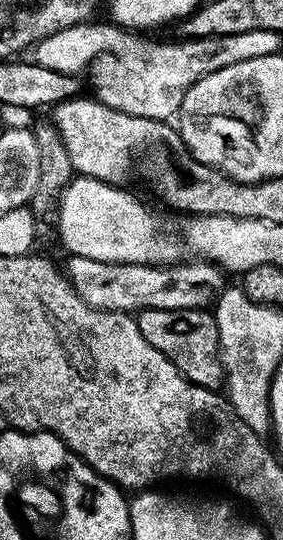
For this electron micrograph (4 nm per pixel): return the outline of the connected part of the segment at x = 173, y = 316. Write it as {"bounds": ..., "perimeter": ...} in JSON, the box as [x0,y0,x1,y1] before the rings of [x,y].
{"bounds":[136,310,225,391],"perimeter":[[[141,310],[136,318],[138,328],[162,356],[170,359],[194,384],[219,391],[225,385],[224,365],[220,363],[220,333],[215,313],[199,310]]]}

